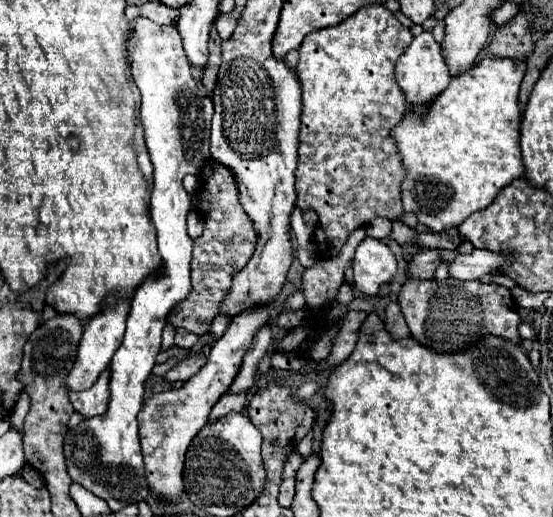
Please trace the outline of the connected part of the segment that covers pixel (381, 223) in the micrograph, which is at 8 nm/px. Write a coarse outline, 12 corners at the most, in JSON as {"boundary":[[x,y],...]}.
{"boundary":[[373,219],[365,227],[369,237],[385,239],[391,233],[391,221]]}

